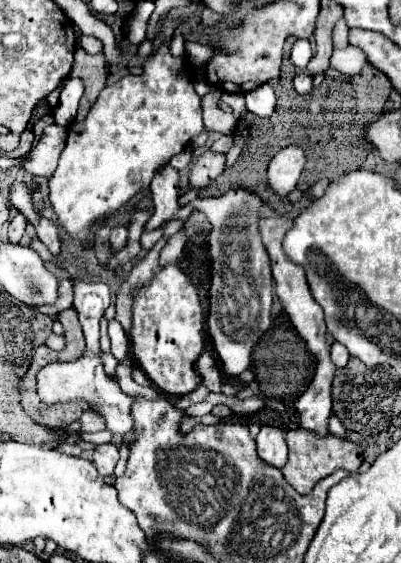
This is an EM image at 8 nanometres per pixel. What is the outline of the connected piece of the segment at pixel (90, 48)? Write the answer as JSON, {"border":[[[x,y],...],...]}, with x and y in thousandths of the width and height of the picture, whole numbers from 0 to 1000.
{"border":[[[202,60],[200,82],[224,98],[239,98],[257,92],[254,75],[232,64]]]}

